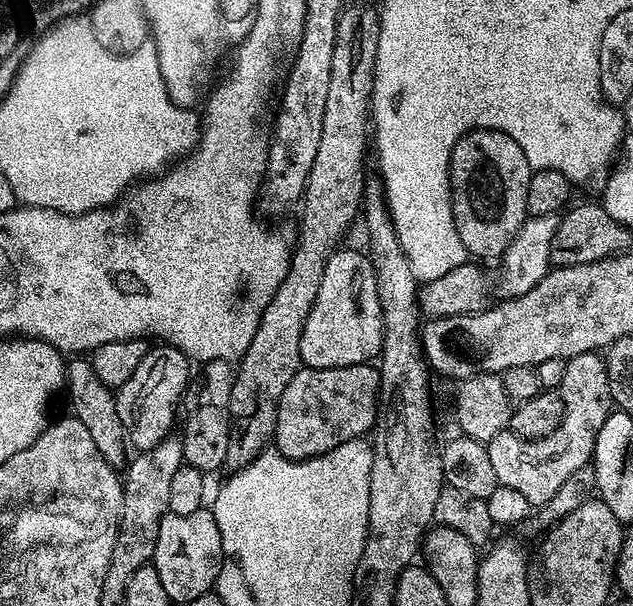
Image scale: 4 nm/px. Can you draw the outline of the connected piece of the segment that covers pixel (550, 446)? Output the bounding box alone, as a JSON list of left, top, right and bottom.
[486,352,612,507]

